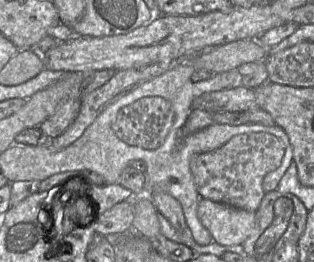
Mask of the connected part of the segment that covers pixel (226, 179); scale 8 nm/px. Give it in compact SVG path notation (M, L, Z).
M265 132L241 133L216 150L194 154L190 169L202 198L255 212L265 194L263 178L280 166L283 155L283 145L276 136Z

